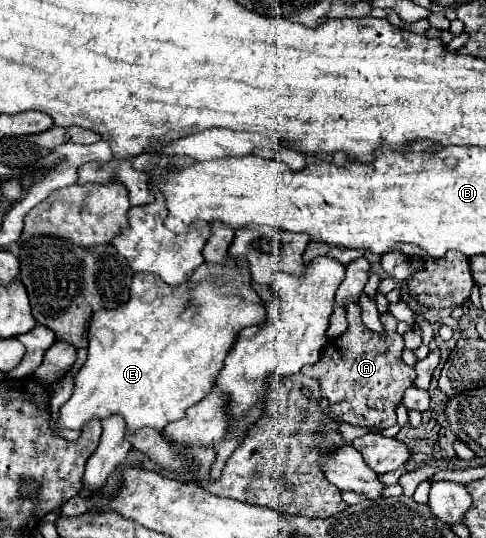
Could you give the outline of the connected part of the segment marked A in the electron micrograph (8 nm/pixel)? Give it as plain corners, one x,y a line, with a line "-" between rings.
350,303
346,307
348,329
338,339
330,339
318,363
304,367
302,373
320,381
322,397
330,401
334,413
350,425
360,427
392,427
396,423
396,407
404,391
414,381
414,371
402,363
404,339
396,333
396,319
390,313
380,315
384,335
366,329
360,319
360,307

